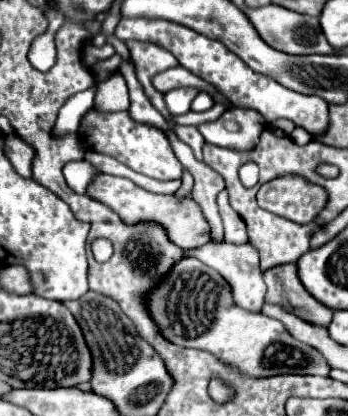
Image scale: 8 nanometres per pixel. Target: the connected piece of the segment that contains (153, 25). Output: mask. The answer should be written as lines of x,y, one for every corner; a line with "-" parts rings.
121,18
115,36
123,42
127,40
141,40
141,42
153,42
165,50
169,50
183,68
191,70
193,74
199,74
205,82
217,88
229,102
237,108
253,108
265,116
281,116
295,126
305,128
309,134
323,134
323,130
329,124
329,112
327,102
319,96
305,96
299,92
293,92
279,82
275,82
269,76
253,72
241,58
237,58
233,52
229,52
221,42
211,40
203,34
197,34
195,30
187,26
179,26
175,22
155,22
153,18

